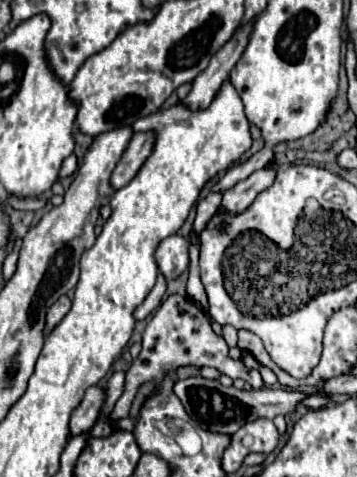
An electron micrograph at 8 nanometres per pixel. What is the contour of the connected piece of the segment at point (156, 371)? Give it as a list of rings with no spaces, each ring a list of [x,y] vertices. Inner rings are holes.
[[[172,294],[168,296],[158,312],[152,316],[152,320],[148,322],[144,336],[142,336],[142,352],[136,358],[136,364],[132,362],[130,370],[126,372],[126,384],[124,384],[124,392],[118,398],[114,410],[110,412],[110,422],[116,424],[118,420],[126,418],[130,412],[130,404],[134,400],[136,390],[148,382],[148,380],[162,380],[164,374],[168,370],[176,370],[180,366],[212,366],[218,368],[222,374],[230,376],[230,378],[242,378],[246,380],[254,390],[264,386],[264,380],[260,376],[258,370],[250,370],[242,364],[242,360],[232,360],[228,358],[228,346],[226,340],[222,336],[216,336],[210,328],[210,322],[206,318],[206,314],[202,312],[202,308],[198,308],[188,296],[180,296],[180,294]]]

